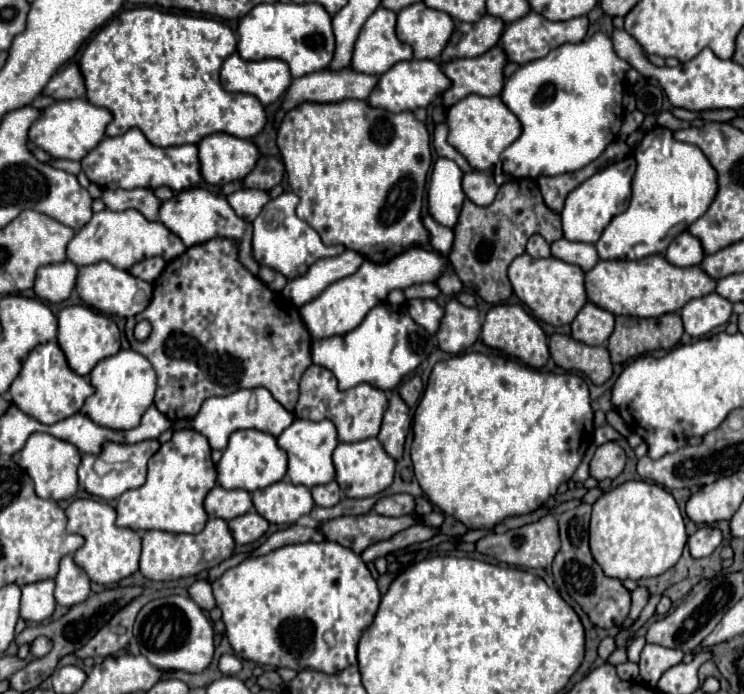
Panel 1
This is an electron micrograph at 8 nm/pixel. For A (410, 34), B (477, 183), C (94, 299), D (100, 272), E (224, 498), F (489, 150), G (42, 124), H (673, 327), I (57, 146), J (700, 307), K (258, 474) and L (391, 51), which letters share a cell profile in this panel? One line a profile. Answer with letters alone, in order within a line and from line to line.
A
B
C D
E
F
G I
H
J
K
L

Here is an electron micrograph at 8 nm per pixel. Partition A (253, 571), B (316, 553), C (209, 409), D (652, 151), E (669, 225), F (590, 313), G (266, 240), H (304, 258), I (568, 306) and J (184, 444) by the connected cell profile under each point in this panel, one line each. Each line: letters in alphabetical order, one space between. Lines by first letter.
A B
C
D E
F
G H
I
J

